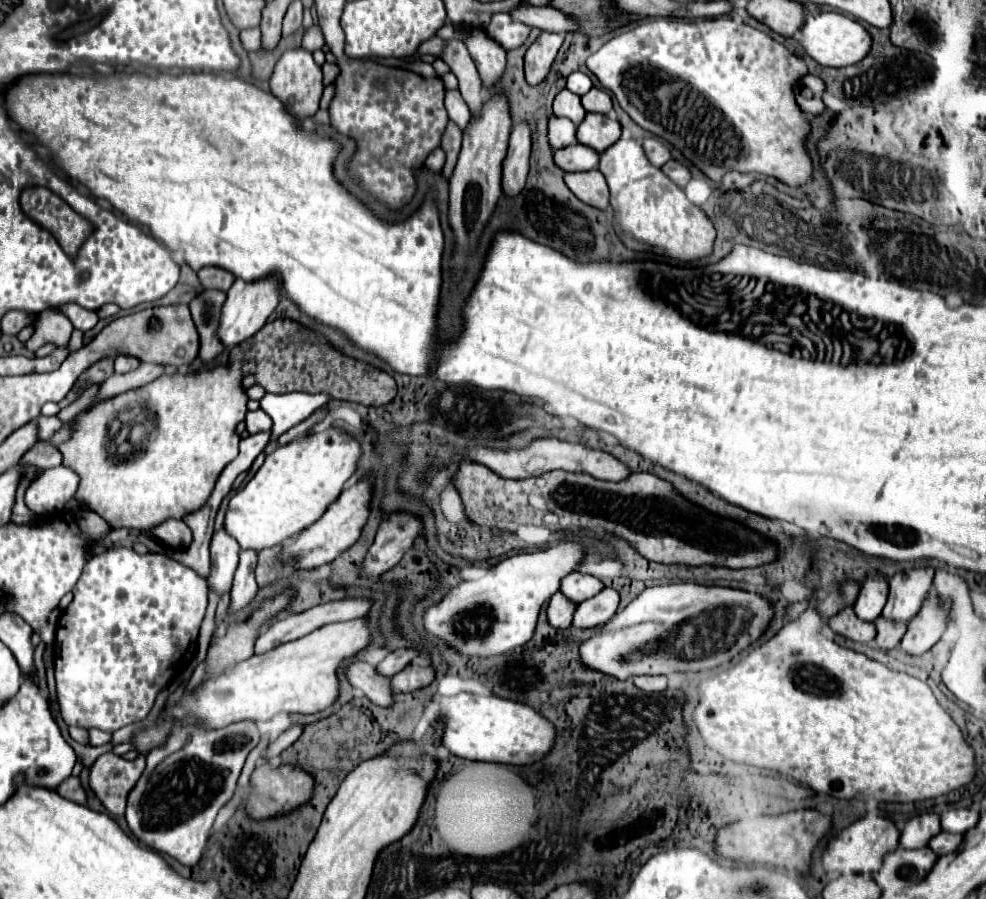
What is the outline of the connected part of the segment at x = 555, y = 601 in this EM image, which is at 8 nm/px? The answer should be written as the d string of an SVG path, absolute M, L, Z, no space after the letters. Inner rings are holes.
M557 592L555 596L551 596L549 600L549 608L547 608L547 618L549 618L549 624L553 628L569 628L571 622L573 622L573 614L575 614L575 608L577 604L573 600L569 600L563 592Z

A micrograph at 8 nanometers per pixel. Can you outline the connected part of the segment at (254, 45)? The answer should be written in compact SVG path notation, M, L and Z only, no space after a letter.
M259 28L243 30L243 32L239 34L239 38L241 38L241 44L243 44L243 48L245 48L247 52L257 52L257 50L261 48L261 32L259 32Z

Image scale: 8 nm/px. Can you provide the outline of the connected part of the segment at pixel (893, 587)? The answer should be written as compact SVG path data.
M909 568L889 580L889 598L883 616L907 622L919 612L933 582L933 568Z

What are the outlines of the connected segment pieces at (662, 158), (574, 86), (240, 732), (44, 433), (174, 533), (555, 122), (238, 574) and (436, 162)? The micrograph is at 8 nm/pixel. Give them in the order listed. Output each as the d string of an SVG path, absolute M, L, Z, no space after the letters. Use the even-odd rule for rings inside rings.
M657 136L643 140L643 150L645 150L645 148L647 148L647 152L645 152L645 154L647 154L649 162L651 162L653 166L657 166L657 168L671 160L671 154L669 154L667 146L665 146Z
M573 72L569 78L567 78L567 88L573 92L573 94L577 94L577 96L583 96L583 94L587 94L589 90L591 90L591 80L589 80L589 76L587 74L583 74L583 72Z
M253 720L209 730L179 726L167 744L153 748L147 768L127 800L127 826L149 848L175 858L183 866L195 866L207 844L207 834L217 812L231 800L247 754L257 746L259 730Z
M39 416L37 418L37 438L39 440L49 440L55 430L59 430L63 422L57 416Z
M167 520L167 522L163 522L161 526L153 528L151 532L153 532L161 542L165 542L167 546L177 548L177 550L189 548L189 544L193 542L193 534L191 534L191 530L187 528L187 524L185 524L183 520Z
M549 116L549 124L547 124L547 138L551 148L565 148L575 144L575 124L567 118L559 118L559 116Z
M241 550L239 552L239 566L235 570L233 588L231 588L231 608L233 610L241 610L257 594L257 582L255 582L255 574L253 574L255 566L257 566L257 552L255 550Z
M435 148L435 150L429 154L427 162L425 162L425 166L427 166L431 172L435 172L435 174L441 172L443 164L445 164L445 152L443 152L441 148Z

